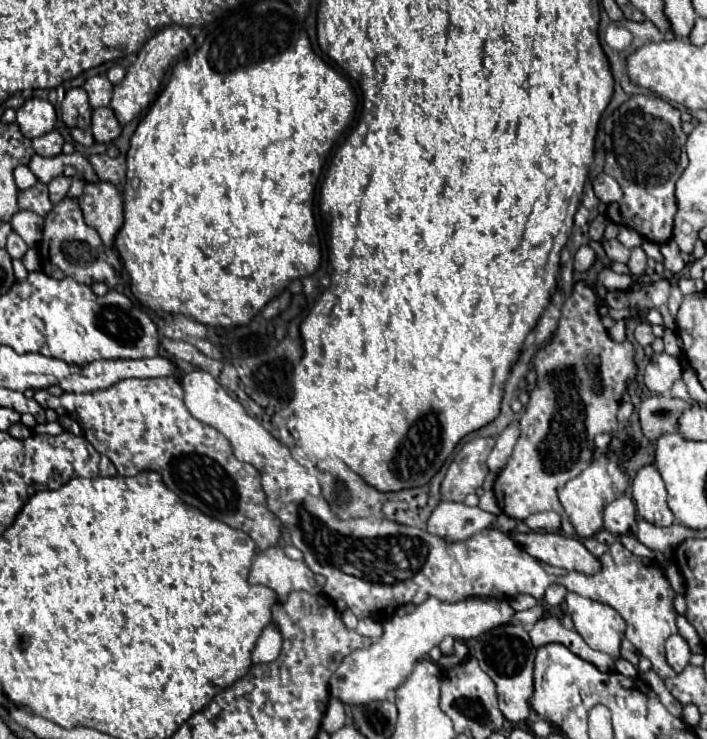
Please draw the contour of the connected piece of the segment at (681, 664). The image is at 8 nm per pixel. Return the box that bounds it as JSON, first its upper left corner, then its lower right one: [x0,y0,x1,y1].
[666,635,690,673]

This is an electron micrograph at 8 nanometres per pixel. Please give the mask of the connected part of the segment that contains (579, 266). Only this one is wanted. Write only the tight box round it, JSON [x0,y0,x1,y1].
[574,245,594,273]

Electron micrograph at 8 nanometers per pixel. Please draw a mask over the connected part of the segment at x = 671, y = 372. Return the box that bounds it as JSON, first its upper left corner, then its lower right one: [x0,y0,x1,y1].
[644,353,682,395]

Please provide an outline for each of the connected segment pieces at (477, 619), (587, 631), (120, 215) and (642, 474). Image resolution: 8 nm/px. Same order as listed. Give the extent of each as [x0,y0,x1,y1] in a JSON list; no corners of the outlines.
[[330,597,514,705],[566,593,638,678],[80,181,124,247],[632,465,674,527]]

